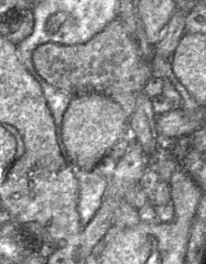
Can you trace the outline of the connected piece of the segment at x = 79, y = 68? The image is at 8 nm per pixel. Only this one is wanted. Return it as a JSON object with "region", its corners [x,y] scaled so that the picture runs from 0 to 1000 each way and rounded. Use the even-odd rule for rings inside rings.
{"region":[[[573,68],[417,163],[199,167],[160,193],[155,227],[184,280],[243,322],[335,352],[350,367],[427,352],[510,360],[587,402],[621,451],[650,428],[675,352],[743,284],[738,242],[694,220],[665,163]]]}

